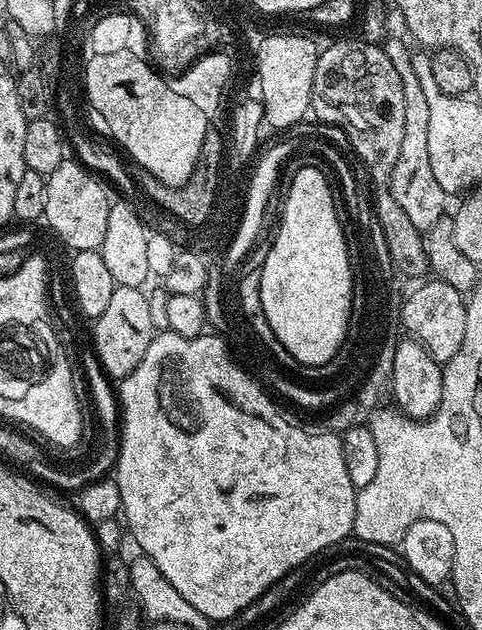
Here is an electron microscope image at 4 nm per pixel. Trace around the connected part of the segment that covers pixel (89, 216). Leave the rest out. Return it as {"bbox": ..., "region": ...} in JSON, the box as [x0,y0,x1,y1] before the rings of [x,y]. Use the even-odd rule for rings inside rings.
{"bbox":[43,160,112,251],"region":[[[78,160],[65,161],[57,172],[46,175],[45,212],[43,218],[51,230],[68,246],[68,251],[99,250],[105,240],[112,195],[107,195],[108,183]]]}

